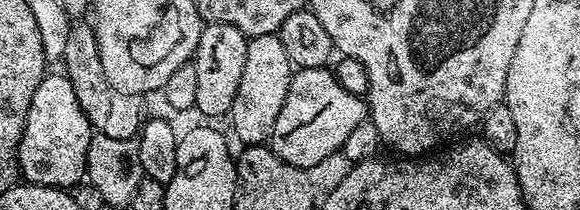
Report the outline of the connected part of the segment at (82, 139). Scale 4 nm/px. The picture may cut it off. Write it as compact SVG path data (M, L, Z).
M47 73L40 88L36 88L36 96L32 96L18 145L18 168L21 177L35 186L74 188L70 186L82 182L87 173L92 131L80 108L80 100L76 100L76 92L72 92L72 84L65 73L57 73Z

